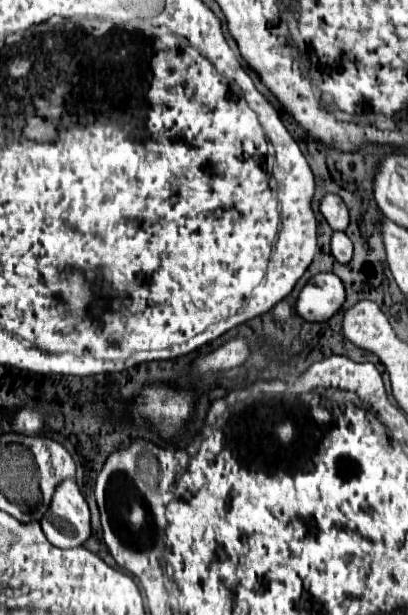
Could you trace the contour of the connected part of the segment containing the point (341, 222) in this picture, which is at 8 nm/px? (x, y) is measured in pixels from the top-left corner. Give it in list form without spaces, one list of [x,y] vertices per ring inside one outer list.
[[[325,195],[321,199],[319,211],[323,213],[323,217],[327,219],[329,227],[335,231],[345,231],[349,225],[349,211],[343,203],[343,199],[339,195]]]

